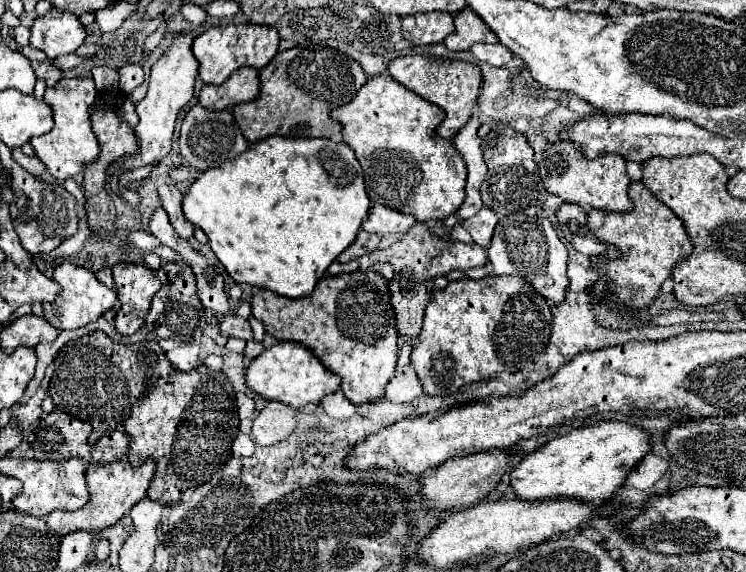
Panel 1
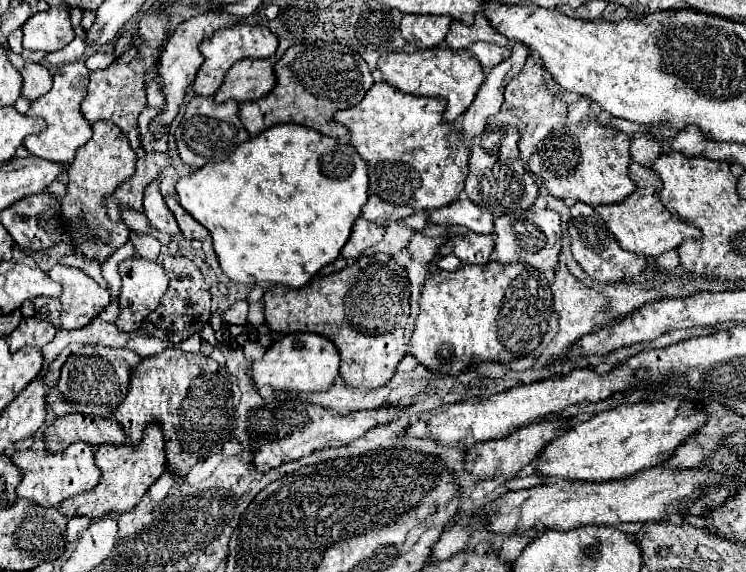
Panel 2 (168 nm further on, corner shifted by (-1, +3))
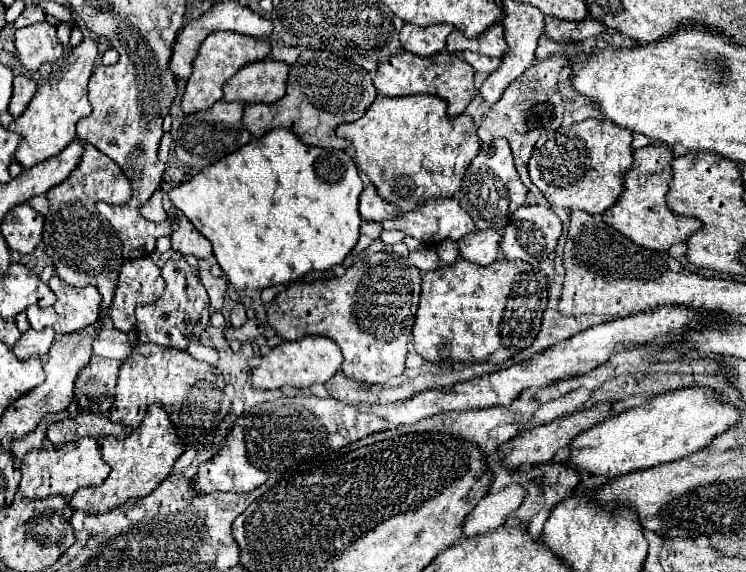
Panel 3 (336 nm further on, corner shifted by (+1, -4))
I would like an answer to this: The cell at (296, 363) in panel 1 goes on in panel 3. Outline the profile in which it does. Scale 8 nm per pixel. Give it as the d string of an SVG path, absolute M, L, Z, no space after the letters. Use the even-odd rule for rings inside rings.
M304 336L302 340L296 342L282 342L274 346L262 362L252 370L252 386L254 388L264 388L264 390L276 390L282 386L294 386L294 388L308 388L314 382L328 382L340 368L342 364L342 354L340 348L324 336Z

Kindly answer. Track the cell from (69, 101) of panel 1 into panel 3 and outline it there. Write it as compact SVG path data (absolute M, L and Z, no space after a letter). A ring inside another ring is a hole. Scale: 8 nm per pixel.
M84 38L82 44L78 44L72 52L72 56L50 74L46 82L38 86L36 96L28 104L22 116L18 116L8 130L22 134L22 142L18 144L14 158L24 166L32 168L38 162L44 162L56 154L60 154L70 142L76 140L76 122L90 114L90 102L88 102L88 80L94 70L94 62L98 56L98 40Z

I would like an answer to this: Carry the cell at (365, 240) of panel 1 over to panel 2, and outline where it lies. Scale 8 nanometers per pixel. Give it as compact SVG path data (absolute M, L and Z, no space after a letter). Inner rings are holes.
M360 217L356 221L356 225L354 225L354 231L352 231L348 243L342 249L342 257L356 259L364 249L380 243L382 237L384 237L384 227L382 225L370 223L370 221L366 221L366 219Z

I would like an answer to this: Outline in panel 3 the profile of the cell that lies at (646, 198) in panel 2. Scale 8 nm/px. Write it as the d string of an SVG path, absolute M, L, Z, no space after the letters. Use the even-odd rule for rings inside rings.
M650 144L634 152L634 164L626 172L624 178L624 192L618 202L608 208L602 214L602 220L624 234L630 242L636 246L648 248L648 250L668 250L676 242L686 242L696 230L702 228L700 220L688 220L672 214L666 206L666 192L668 192L668 182L672 180L672 170L670 170L670 160L672 152L666 146L660 144Z

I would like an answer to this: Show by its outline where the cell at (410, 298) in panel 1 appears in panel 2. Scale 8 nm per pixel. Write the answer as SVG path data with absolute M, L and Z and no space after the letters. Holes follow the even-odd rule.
M468 233L466 237L464 235L450 237L448 243L440 247L440 255L456 255L462 263L484 265L490 261L492 249L494 249L494 237L492 235Z

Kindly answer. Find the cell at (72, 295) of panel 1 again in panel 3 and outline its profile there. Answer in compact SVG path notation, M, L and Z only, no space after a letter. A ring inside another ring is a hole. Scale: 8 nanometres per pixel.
M52 276L48 286L52 288L52 292L56 294L56 302L50 306L50 308L38 308L38 306L30 306L26 310L28 314L28 320L30 320L30 326L34 330L42 330L46 326L54 328L58 334L74 334L74 332L80 332L84 330L86 326L94 324L100 316L100 294L94 286L86 286L86 288L74 288L70 284L66 284L60 276Z

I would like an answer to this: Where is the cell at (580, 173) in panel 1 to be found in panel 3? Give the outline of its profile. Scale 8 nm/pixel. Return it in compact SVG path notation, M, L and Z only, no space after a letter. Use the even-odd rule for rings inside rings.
M584 120L554 134L544 134L530 156L530 180L554 208L578 208L602 214L624 192L624 176L632 166L632 132L608 120Z

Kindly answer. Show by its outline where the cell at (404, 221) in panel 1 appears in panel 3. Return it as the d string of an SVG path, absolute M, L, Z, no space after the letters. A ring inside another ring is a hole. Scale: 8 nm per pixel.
M368 184L360 196L360 216L362 220L370 220L370 222L384 222L384 220L392 220L400 214L400 210L388 202L384 202L378 194L376 188L372 184Z

